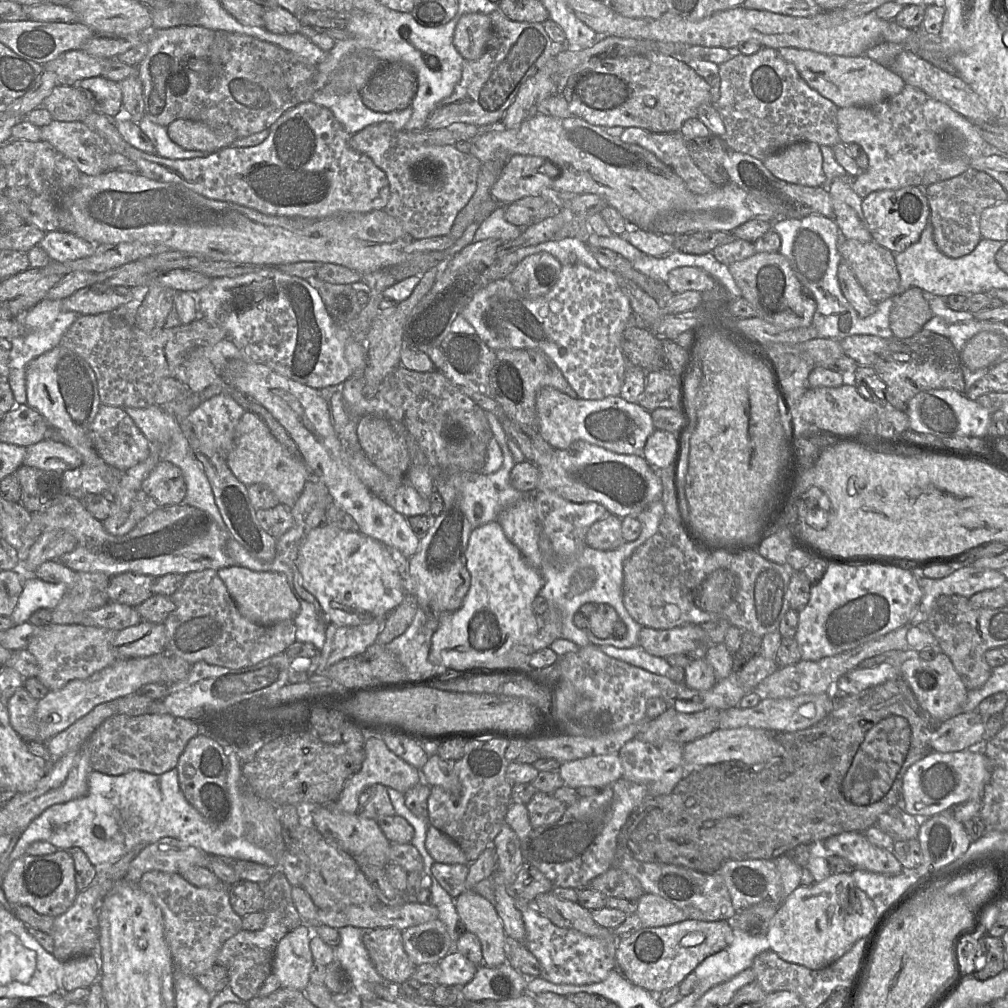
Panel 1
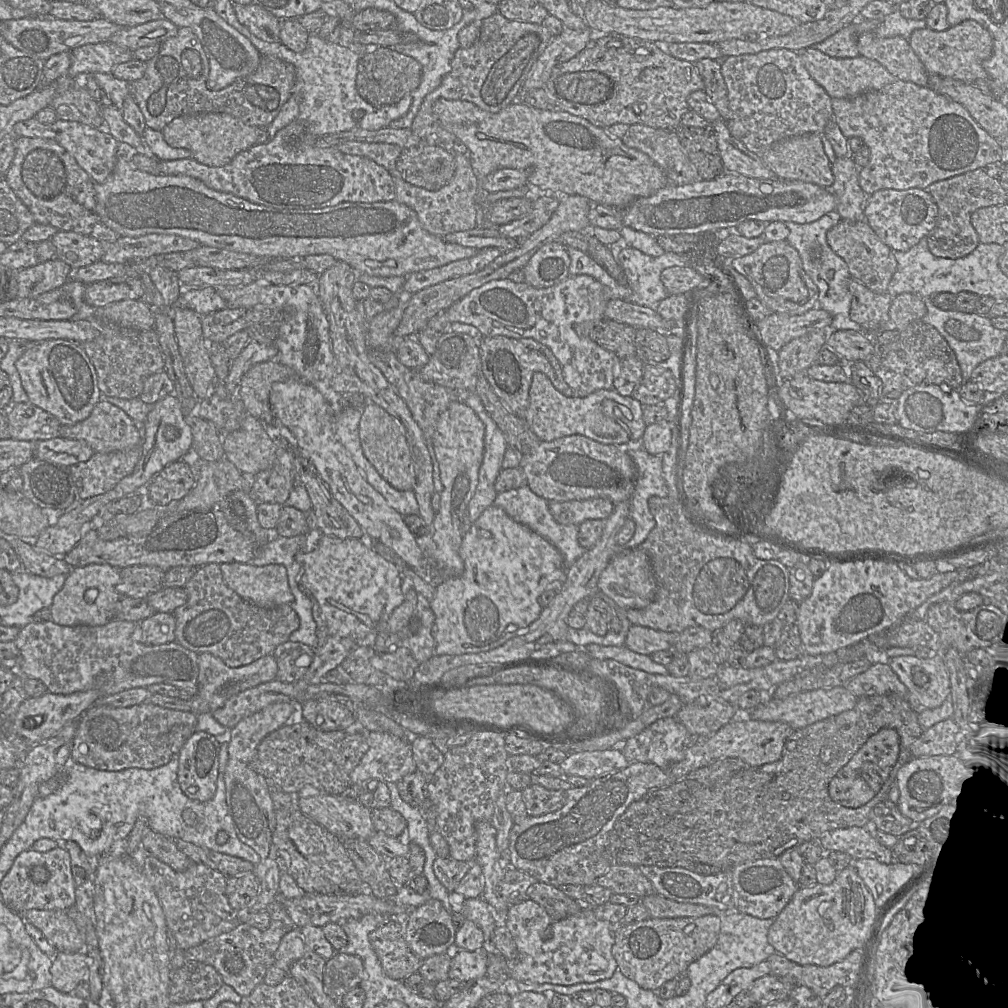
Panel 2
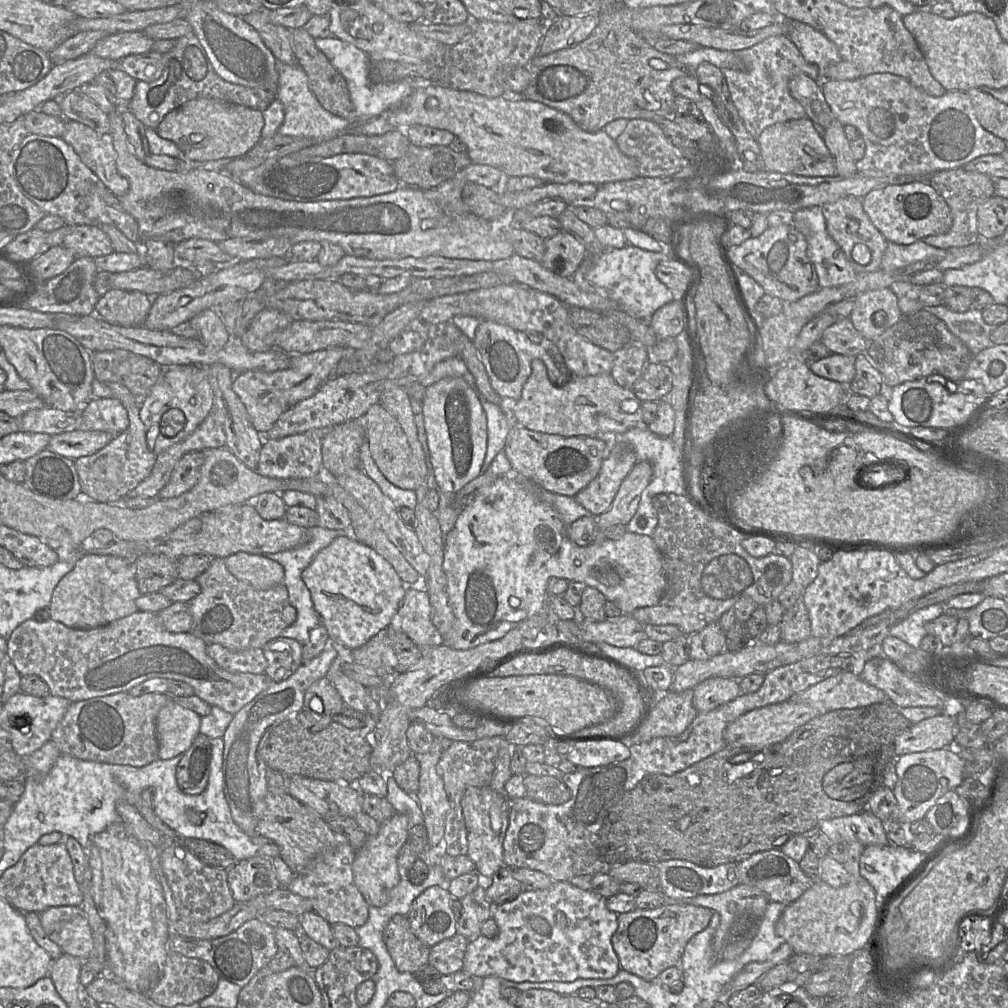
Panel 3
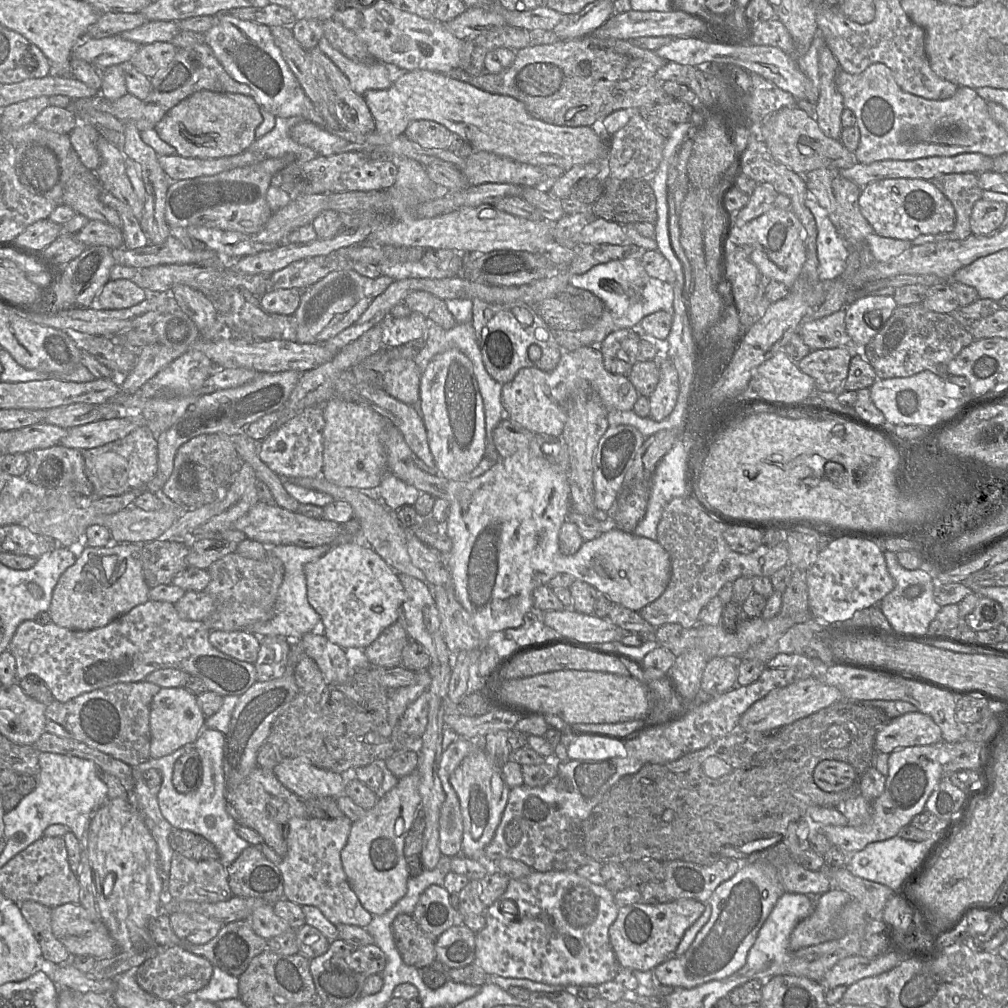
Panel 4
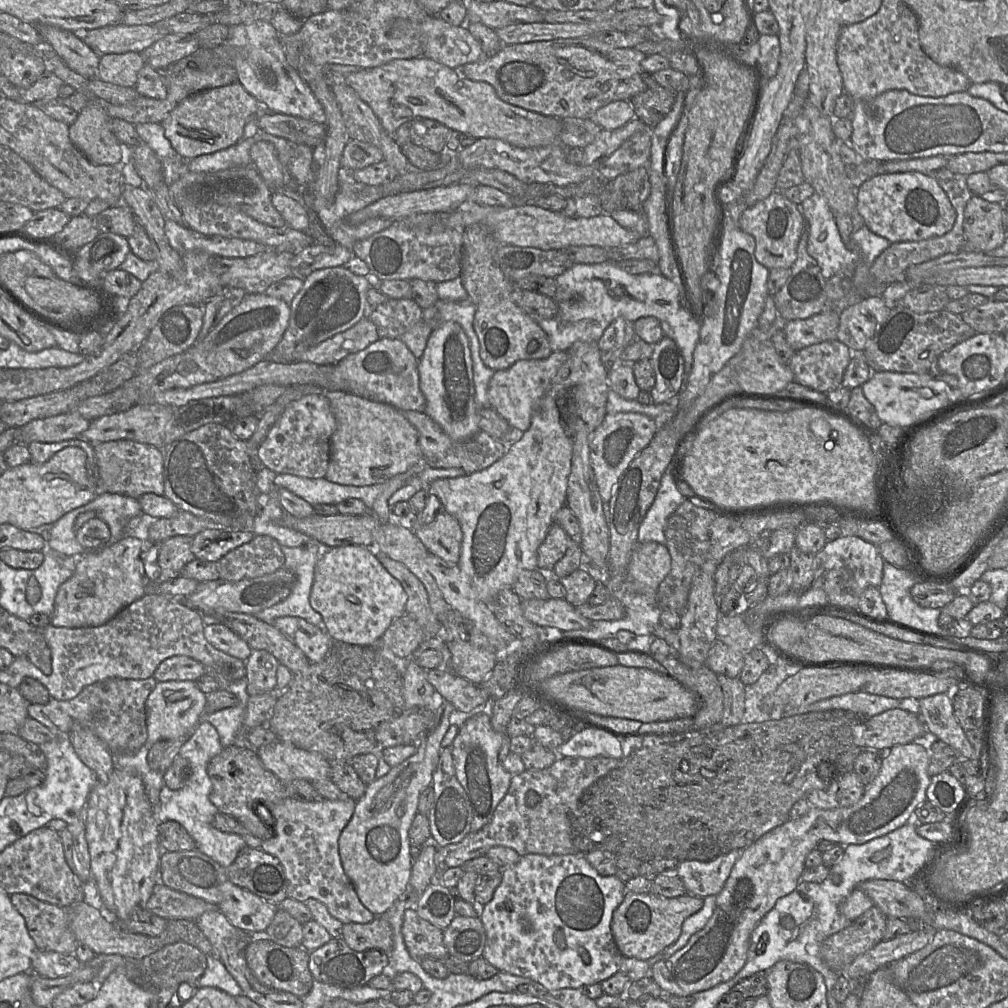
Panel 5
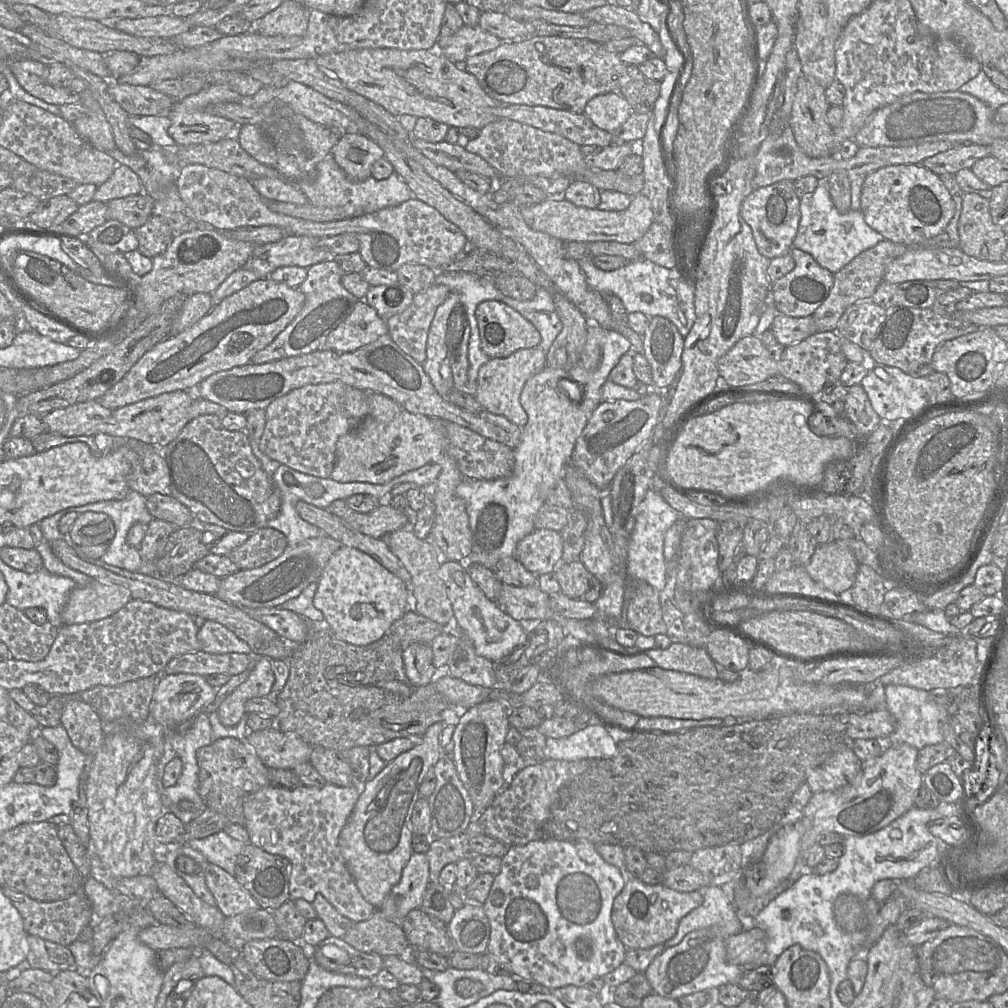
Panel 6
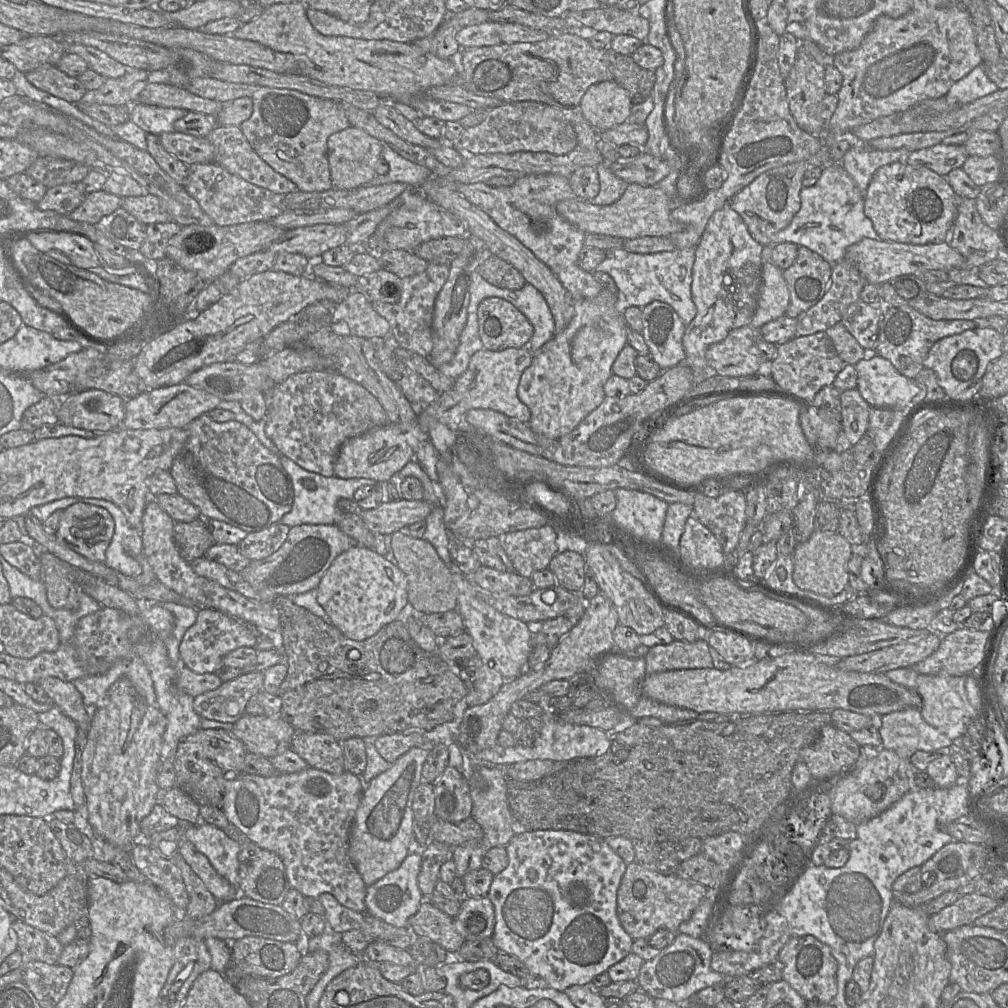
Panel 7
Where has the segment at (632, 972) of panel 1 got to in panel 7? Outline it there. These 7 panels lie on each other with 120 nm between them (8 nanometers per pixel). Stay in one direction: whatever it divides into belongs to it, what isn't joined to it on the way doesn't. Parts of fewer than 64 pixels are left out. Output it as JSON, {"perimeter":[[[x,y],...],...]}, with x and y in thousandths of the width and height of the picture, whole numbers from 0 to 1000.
{"perimeter":[[[628,854],[622,858],[612,884],[612,908],[628,933],[641,931],[655,922],[672,926],[674,918],[685,912],[700,885],[696,877],[671,867],[657,868]]]}

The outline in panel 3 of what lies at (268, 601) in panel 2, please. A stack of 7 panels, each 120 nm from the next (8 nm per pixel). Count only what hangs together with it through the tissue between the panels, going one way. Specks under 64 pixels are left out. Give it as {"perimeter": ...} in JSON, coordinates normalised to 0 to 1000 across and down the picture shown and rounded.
{"perimeter":[[[235,548],[222,554],[226,566],[254,584],[266,584],[281,578],[281,562],[261,551]]]}

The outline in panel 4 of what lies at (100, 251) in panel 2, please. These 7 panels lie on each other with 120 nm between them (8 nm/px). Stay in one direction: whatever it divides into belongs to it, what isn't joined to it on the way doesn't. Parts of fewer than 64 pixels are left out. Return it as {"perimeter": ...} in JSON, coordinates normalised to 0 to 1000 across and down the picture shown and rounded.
{"perimeter":[[[88,218],[75,232],[75,236],[89,244],[106,244],[116,247],[123,242],[122,229],[99,218]]]}

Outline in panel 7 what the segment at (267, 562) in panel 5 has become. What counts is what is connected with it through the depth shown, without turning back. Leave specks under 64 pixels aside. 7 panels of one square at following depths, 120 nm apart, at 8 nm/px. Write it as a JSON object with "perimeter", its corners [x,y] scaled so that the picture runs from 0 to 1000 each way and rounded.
{"perimeter":[[[272,519],[266,524],[246,529],[236,540],[237,547],[248,557],[263,555],[283,538],[287,525],[285,521]]]}

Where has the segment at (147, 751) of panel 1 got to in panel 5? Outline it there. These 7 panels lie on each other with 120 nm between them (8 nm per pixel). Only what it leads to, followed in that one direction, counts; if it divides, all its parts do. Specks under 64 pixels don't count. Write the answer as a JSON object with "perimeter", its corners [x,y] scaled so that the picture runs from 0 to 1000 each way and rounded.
{"perimeter":[[[150,671],[146,674],[111,673],[85,681],[72,693],[56,694],[51,692],[47,698],[32,698],[28,700],[28,710],[46,720],[56,730],[67,730],[73,717],[79,717],[88,722],[110,746],[133,747],[146,735],[145,694],[156,676]]]}

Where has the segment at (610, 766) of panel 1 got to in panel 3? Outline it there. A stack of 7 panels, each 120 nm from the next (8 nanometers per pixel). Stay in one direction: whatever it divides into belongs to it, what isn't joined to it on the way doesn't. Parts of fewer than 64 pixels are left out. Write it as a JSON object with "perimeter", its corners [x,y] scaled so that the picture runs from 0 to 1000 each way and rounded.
{"perimeter":[[[584,734],[570,737],[561,751],[572,762],[583,762],[618,755],[624,750],[624,737],[619,734]]]}

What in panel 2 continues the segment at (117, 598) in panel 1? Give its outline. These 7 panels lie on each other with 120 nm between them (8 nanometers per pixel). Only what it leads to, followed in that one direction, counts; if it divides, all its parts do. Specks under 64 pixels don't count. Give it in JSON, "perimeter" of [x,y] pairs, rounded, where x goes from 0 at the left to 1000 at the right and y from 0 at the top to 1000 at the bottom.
{"perimeter":[[[134,561],[119,565],[115,586],[121,592],[145,594],[162,583],[164,566],[153,562]]]}

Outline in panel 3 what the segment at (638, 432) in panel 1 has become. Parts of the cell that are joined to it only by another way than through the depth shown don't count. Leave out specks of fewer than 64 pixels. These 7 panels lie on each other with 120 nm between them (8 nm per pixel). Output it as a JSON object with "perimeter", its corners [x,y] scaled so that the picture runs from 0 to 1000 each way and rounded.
{"perimeter":[[[529,356],[527,371],[517,394],[505,399],[512,421],[543,431],[563,433],[607,434],[639,421],[637,399],[628,387],[612,381],[604,370],[589,373],[565,373],[559,383],[550,382],[539,358]]]}

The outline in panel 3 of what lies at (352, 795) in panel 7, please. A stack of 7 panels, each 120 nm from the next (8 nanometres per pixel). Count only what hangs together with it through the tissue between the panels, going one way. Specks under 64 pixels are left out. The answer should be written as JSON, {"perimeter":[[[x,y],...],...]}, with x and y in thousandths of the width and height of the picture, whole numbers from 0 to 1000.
{"perimeter":[[[332,828],[332,836],[321,841],[299,866],[293,867],[285,882],[308,892],[311,904],[327,918],[339,916],[350,921],[359,919],[365,912],[366,898],[351,875],[349,857],[352,848],[353,844],[346,835]]]}

